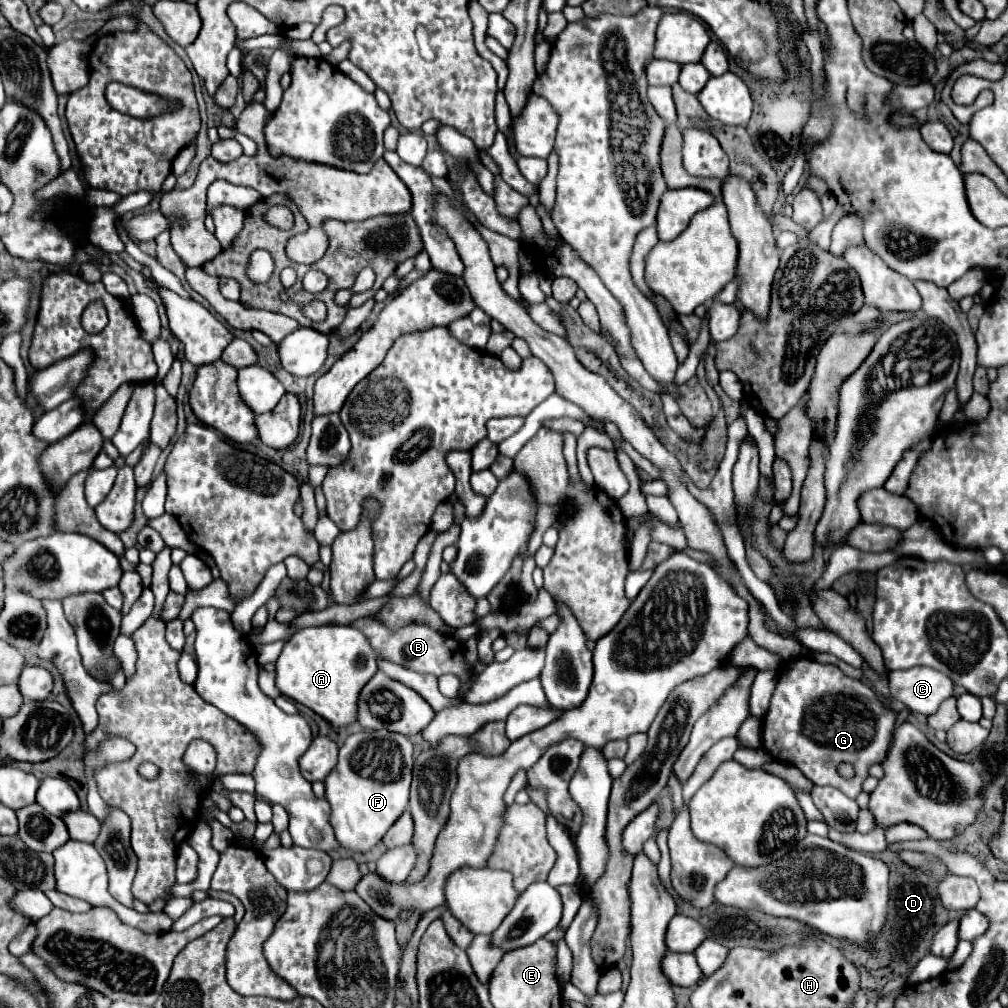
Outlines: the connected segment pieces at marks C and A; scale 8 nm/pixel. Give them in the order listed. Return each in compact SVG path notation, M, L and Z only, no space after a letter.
M932 667L890 671L888 681L892 697L922 715L936 713L940 703L954 695L954 681Z
M322 625L322 627L306 627L292 635L276 661L276 687L282 695L294 699L296 703L306 705L320 717L324 717L332 727L348 727L356 721L358 715L358 695L362 687L376 675L378 671L378 655L370 649L364 633L348 627L348 625Z

